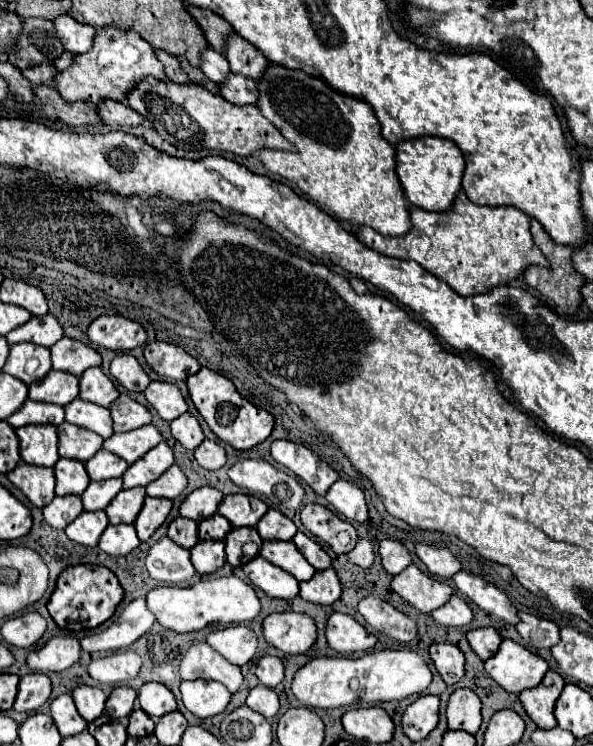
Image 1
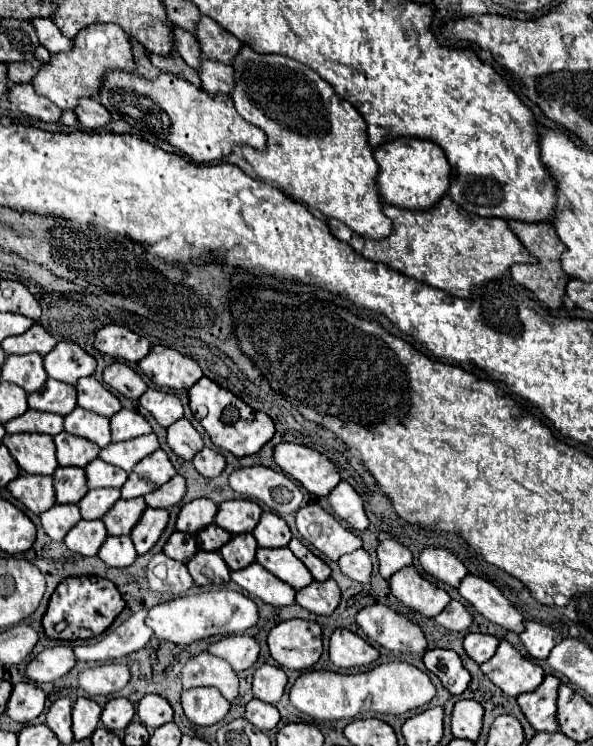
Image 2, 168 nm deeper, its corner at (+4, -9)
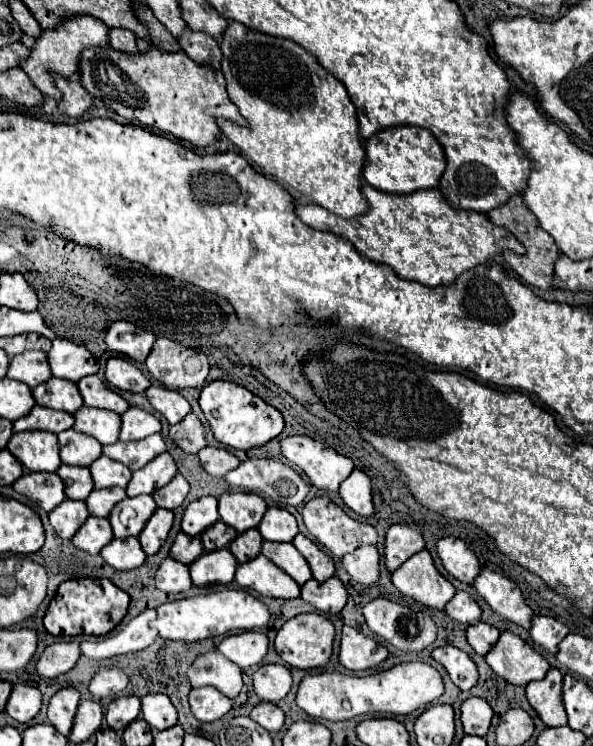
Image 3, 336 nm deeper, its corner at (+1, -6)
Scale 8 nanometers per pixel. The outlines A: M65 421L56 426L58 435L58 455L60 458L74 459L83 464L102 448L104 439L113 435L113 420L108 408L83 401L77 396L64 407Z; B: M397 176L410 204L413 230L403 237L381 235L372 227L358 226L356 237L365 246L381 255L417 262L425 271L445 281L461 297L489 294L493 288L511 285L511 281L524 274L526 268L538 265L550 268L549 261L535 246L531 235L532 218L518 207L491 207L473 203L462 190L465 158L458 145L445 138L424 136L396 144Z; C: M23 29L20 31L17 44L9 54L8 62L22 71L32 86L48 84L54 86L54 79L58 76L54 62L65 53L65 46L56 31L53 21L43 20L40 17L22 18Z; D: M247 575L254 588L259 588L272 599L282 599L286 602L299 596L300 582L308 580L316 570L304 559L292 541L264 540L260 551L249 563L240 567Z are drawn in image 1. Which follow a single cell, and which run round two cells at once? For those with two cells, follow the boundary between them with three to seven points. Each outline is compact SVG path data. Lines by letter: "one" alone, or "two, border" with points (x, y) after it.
A: two, border (65, 421), (92, 430), (103, 439)
B: two, border (461, 189), (450, 206), (442, 211), (435, 212), (417, 206), (411, 207)
C: two, border (53, 64), (36, 64), (22, 71)
D: two, border (258, 555), (260, 554), (272, 564), (286, 570), (299, 582)

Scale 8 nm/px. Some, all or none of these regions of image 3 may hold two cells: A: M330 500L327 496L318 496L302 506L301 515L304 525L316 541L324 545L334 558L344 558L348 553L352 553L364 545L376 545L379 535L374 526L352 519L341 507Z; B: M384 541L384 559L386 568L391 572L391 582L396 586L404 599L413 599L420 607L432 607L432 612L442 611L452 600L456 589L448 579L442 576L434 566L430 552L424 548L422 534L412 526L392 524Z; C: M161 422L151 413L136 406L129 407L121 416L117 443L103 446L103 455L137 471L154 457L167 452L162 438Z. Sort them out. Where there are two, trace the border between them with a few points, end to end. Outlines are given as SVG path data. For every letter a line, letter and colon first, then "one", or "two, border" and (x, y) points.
A: one
B: two, border (424, 548), (412, 554), (391, 572)
C: two, border (158, 432), (153, 432), (137, 440), (119, 440)

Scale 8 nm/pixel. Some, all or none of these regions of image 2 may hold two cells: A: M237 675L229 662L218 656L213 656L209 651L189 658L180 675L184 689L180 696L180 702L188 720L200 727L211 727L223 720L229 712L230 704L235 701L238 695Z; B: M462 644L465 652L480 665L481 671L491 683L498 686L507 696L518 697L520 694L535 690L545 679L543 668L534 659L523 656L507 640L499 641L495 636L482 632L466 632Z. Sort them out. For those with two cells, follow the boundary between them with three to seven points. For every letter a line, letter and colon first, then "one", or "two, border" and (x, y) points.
A: two, border (184, 689), (211, 686), (230, 703)
B: two, border (500, 641), (494, 654), (480, 665)

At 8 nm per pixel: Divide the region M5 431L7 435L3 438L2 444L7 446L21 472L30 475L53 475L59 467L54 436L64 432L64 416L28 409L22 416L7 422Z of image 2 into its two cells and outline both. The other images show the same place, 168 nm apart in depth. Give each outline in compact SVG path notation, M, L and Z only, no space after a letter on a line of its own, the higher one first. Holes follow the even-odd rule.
M28 409L22 416L7 422L5 431L7 434L38 433L54 437L64 432L64 416Z
M38 433L7 434L2 444L7 446L23 473L53 475L59 467L52 436Z

